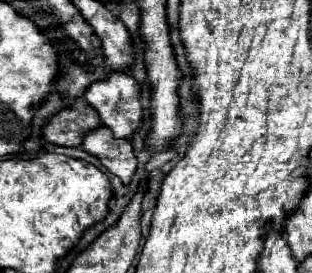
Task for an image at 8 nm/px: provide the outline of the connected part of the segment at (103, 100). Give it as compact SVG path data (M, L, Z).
M121 70L107 72L103 80L93 82L85 92L85 100L97 110L101 122L113 130L115 138L129 138L141 126L143 110L139 104L139 84L135 82L133 76Z

